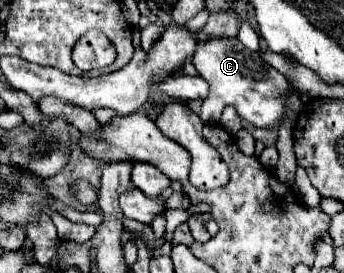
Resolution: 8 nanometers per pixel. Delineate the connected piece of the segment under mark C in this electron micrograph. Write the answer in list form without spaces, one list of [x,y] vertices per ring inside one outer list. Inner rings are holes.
[[[237,39],[209,41],[207,45],[201,45],[201,49],[193,55],[193,65],[211,87],[199,113],[205,123],[219,123],[221,109],[225,105],[233,105],[241,119],[253,123],[255,127],[269,127],[285,117],[295,119],[303,109],[301,95],[289,89],[289,81],[275,67],[265,63],[257,51],[249,51]]]

